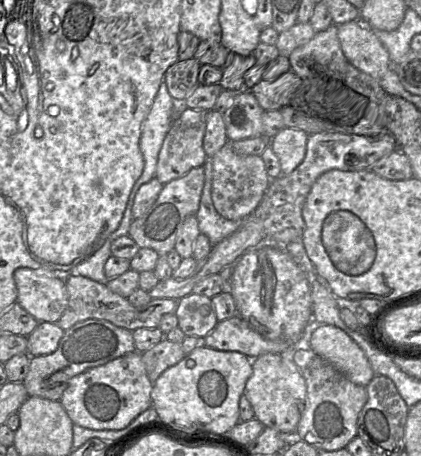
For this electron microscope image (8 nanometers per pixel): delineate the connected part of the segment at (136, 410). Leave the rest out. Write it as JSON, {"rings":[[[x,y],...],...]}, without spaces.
{"rings":[[[134,351],[72,377],[60,403],[75,425],[92,430],[121,430],[152,406],[152,387],[142,353]]]}

